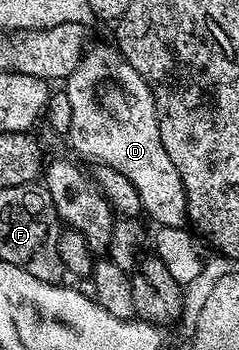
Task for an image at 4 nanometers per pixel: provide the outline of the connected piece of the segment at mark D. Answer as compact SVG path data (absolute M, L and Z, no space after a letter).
M110 44L94 45L84 52L83 62L65 81L65 92L73 107L69 140L75 144L80 158L92 157L92 162L121 171L137 187L143 210L156 221L156 226L184 228L189 221L187 192L177 167L173 167L173 159L169 159L161 143L151 89L119 54L118 48Z

